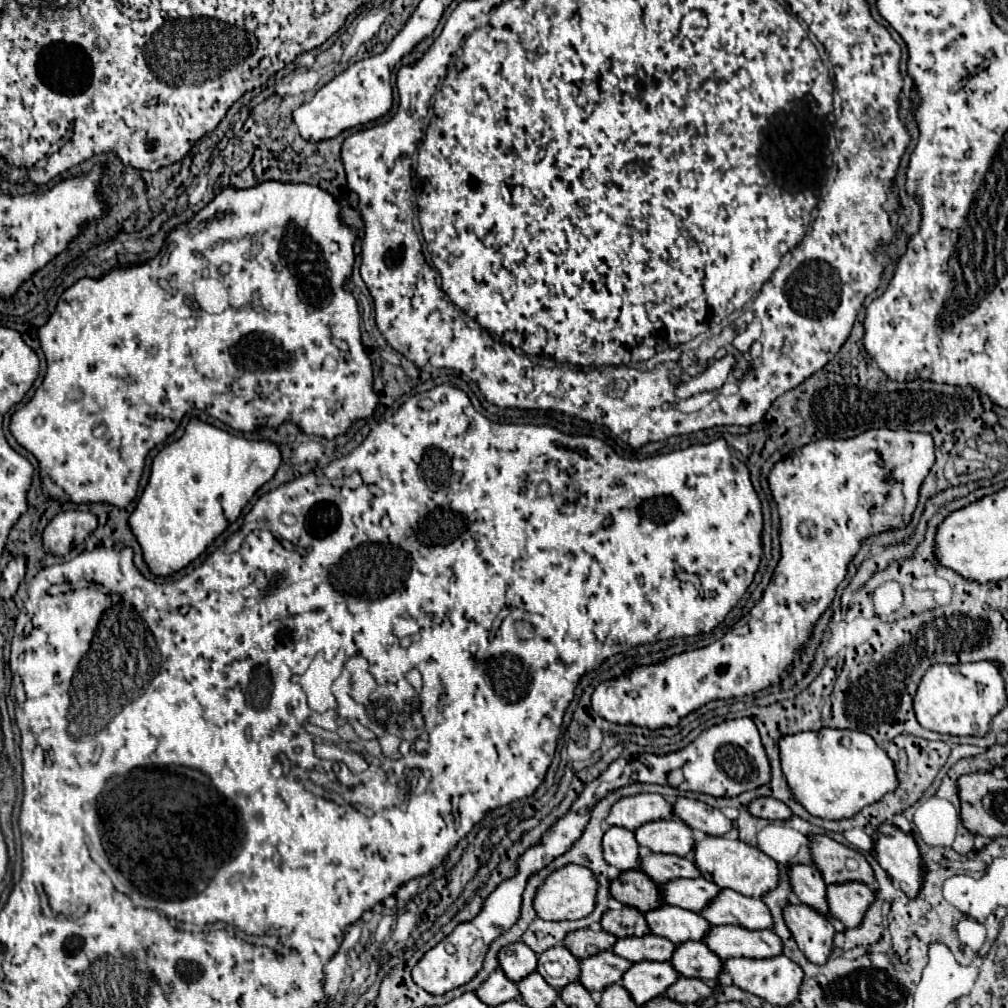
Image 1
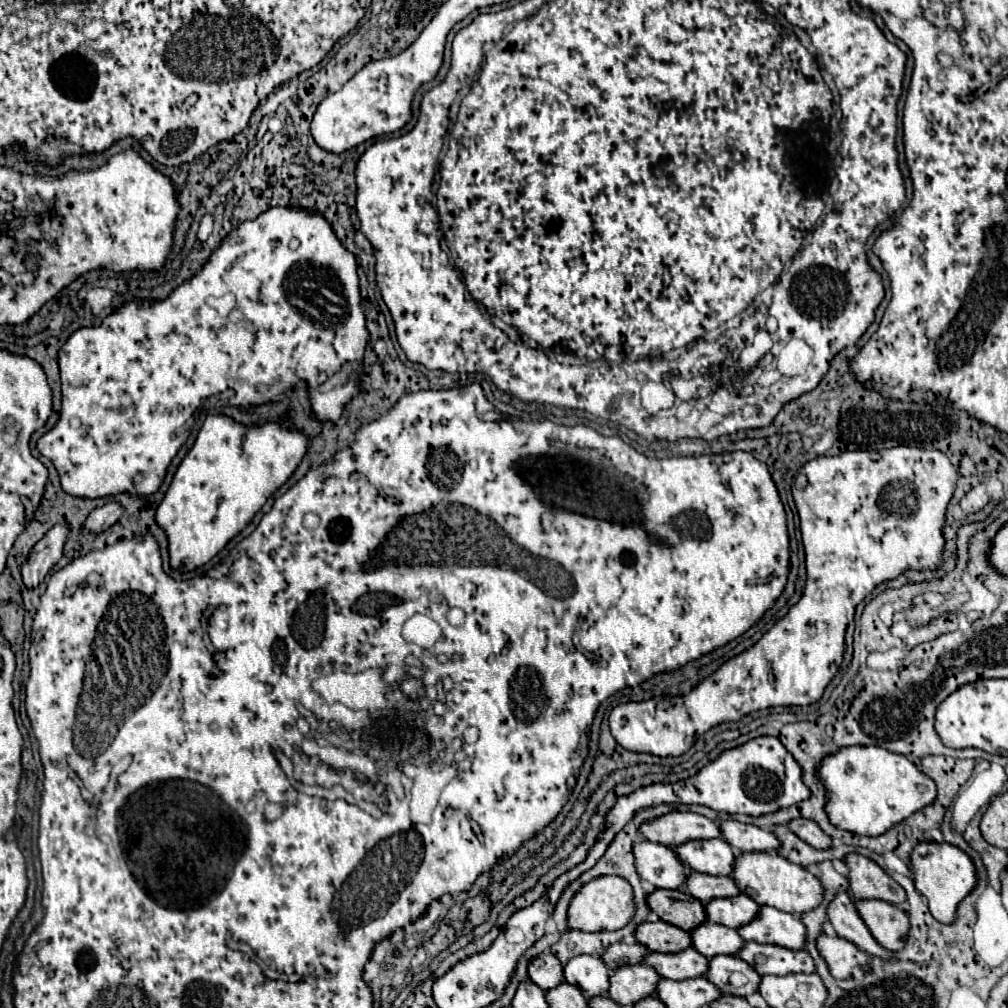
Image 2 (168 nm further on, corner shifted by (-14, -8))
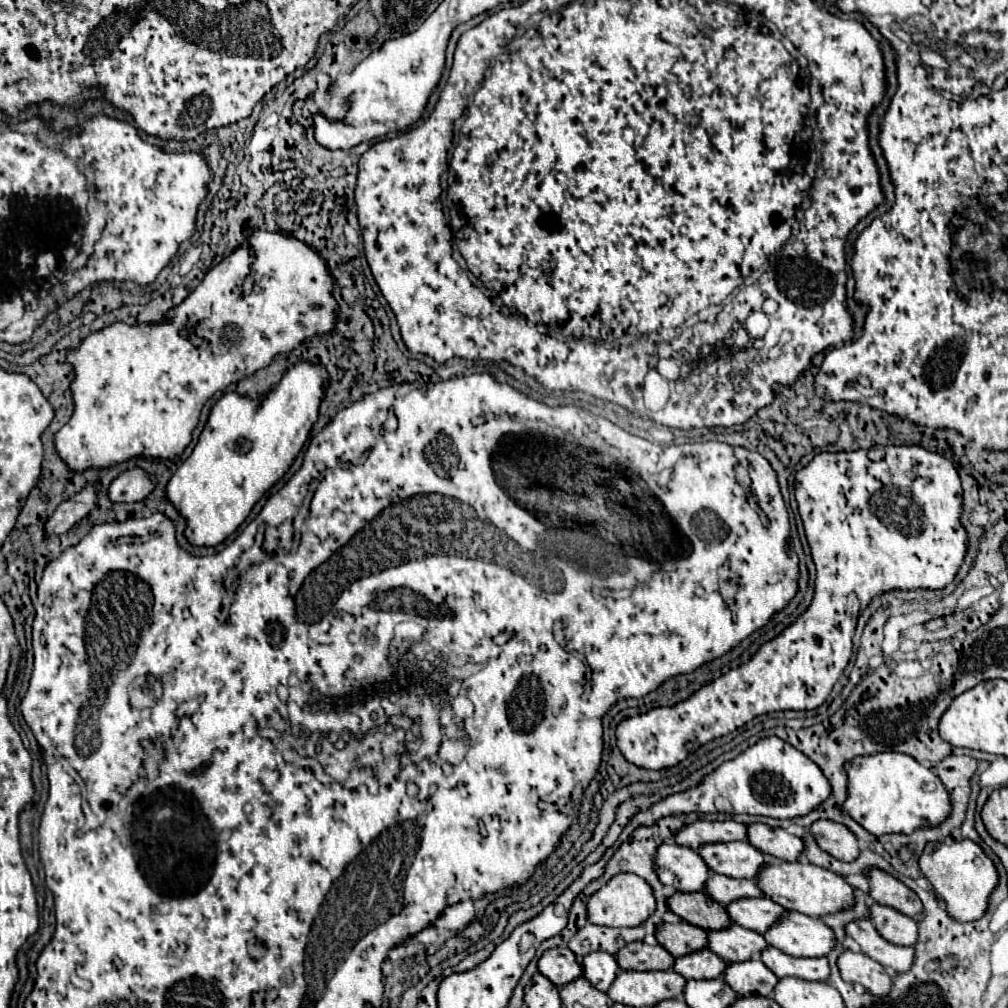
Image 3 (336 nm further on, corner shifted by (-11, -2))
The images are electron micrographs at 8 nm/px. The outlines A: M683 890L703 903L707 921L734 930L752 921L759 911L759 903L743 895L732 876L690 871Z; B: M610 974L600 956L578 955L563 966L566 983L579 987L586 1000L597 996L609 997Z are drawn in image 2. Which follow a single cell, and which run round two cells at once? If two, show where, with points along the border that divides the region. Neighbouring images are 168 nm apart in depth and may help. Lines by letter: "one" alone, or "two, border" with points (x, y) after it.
A: two, border (740, 891), (733, 897), (716, 897), (703, 903)
B: one

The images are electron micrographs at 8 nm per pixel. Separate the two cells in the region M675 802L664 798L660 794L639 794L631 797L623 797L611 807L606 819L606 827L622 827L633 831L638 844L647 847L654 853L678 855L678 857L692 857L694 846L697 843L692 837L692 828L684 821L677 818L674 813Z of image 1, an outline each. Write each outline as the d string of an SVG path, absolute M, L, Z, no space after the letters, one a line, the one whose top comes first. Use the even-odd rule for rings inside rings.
M660 794L623 797L611 807L605 824L634 832L645 823L675 818L674 805L674 800Z
M675 817L645 823L633 833L640 846L647 847L654 853L689 858L697 843L692 837L692 830L684 821Z

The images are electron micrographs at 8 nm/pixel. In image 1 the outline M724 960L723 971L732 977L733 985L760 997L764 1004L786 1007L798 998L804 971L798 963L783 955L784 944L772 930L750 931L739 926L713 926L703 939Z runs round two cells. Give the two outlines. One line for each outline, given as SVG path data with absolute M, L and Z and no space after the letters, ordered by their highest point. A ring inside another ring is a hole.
M713 926L703 940L710 950L719 955L722 960L740 957L769 959L769 957L782 955L784 948L782 939L772 930L750 931L739 926Z
M782 955L769 959L748 959L744 957L724 960L723 971L732 977L733 985L760 997L764 1004L786 1007L798 998L804 971L798 963Z

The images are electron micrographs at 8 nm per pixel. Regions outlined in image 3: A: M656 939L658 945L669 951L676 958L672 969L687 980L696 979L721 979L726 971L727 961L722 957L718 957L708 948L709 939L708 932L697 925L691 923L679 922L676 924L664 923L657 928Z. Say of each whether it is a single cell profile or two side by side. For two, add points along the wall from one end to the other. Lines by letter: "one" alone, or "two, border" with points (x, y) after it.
A: two, border (707, 948), (701, 948), (676, 958)

